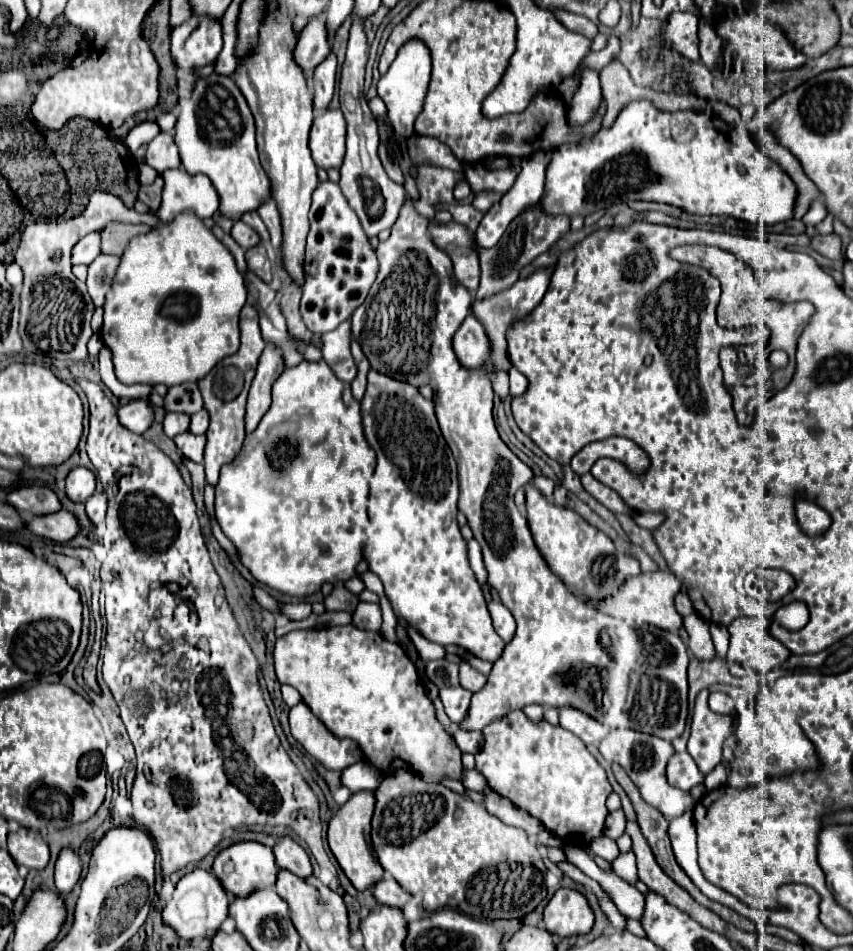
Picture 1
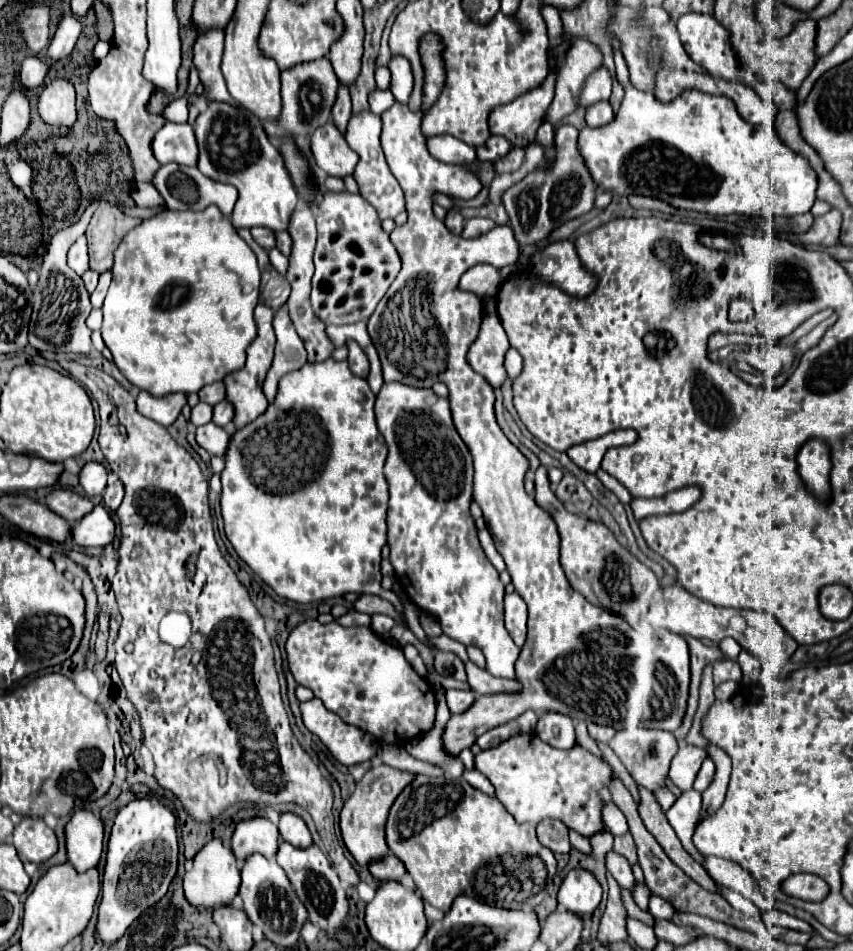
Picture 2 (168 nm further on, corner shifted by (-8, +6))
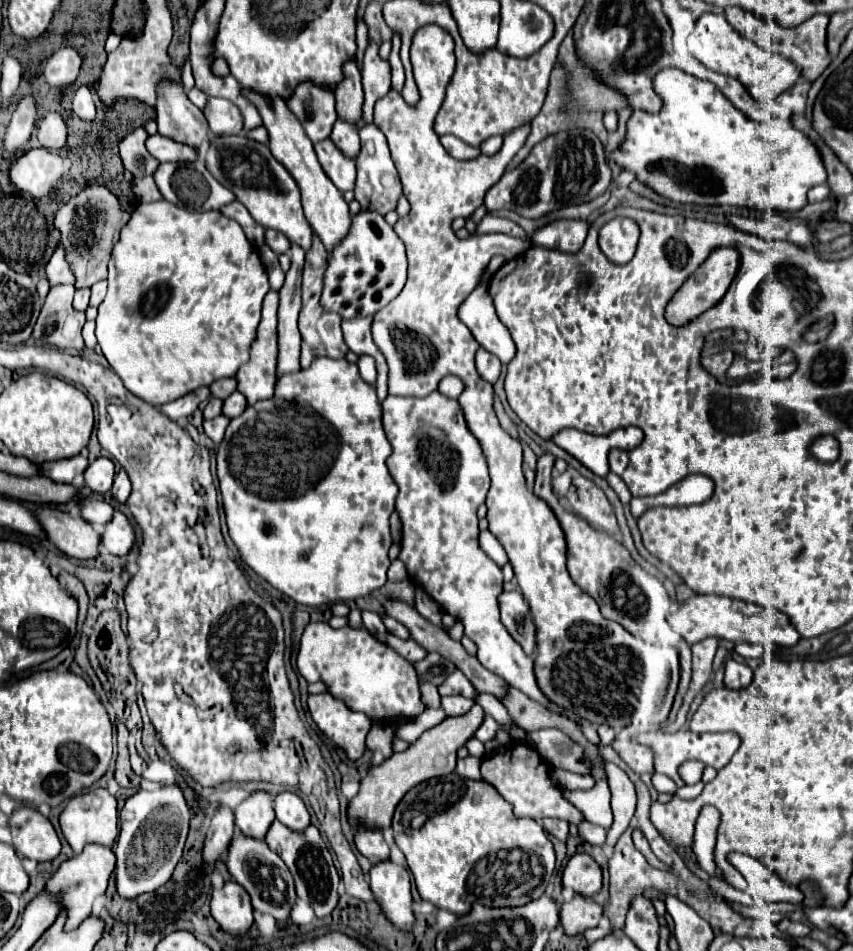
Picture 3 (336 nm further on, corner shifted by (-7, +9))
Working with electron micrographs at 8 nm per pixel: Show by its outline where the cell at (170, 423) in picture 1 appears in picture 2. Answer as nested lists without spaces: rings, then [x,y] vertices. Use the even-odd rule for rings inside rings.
[[[199,402],[197,406],[191,408],[191,422],[197,422],[193,426],[203,426],[207,422],[211,422],[211,406]]]

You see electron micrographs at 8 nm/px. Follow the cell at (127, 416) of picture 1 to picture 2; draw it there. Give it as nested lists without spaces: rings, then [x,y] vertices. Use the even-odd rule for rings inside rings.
[[[141,390],[137,396],[137,412],[149,420],[155,420],[161,426],[169,426],[177,420],[185,402],[187,402],[185,394],[151,396],[149,392]]]

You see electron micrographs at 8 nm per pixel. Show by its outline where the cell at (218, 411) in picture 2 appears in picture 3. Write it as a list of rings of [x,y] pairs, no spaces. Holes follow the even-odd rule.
[[[232,393],[226,401],[224,401],[224,409],[222,409],[222,413],[228,417],[228,419],[234,419],[234,417],[238,417],[244,409],[246,409],[246,397],[242,395],[242,393]]]

